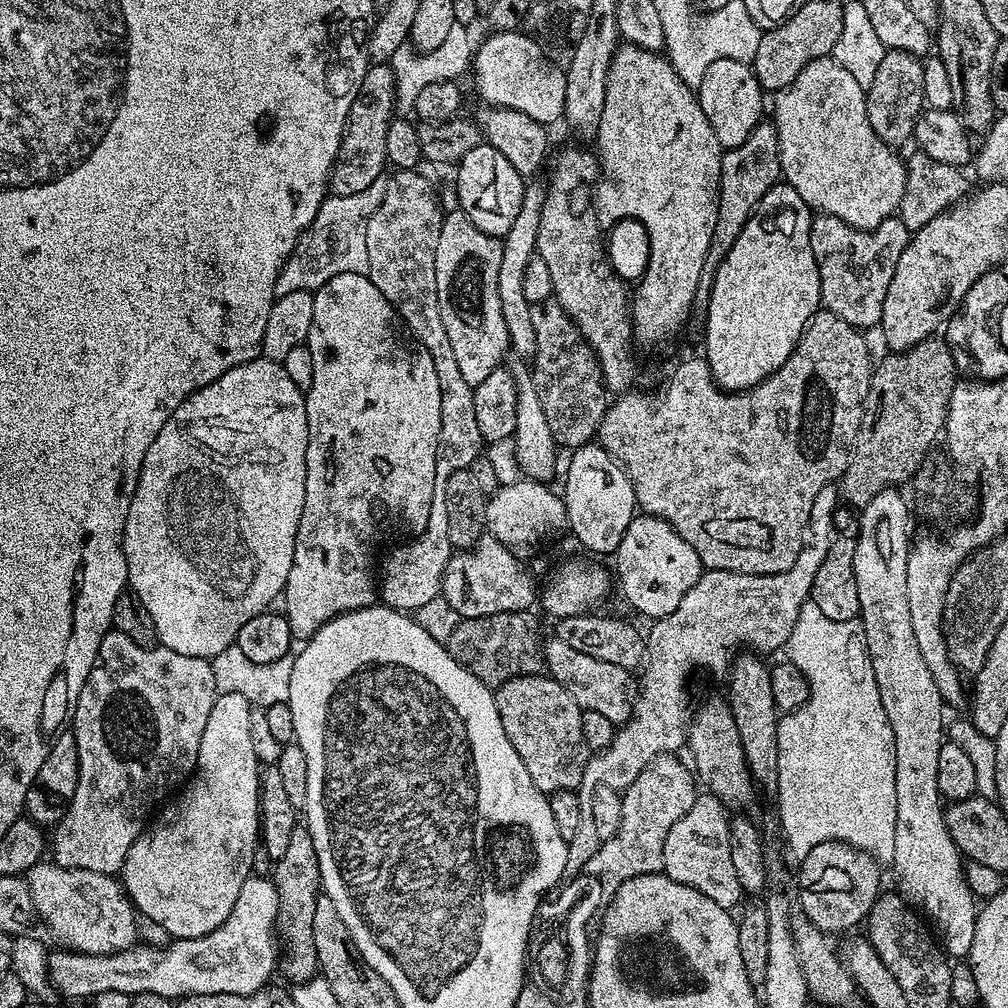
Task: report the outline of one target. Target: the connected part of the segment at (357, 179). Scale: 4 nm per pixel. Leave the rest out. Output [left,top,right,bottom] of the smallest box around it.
[328,63,397,195]

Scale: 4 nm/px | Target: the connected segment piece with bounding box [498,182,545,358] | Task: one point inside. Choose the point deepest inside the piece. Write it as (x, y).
(519, 246)

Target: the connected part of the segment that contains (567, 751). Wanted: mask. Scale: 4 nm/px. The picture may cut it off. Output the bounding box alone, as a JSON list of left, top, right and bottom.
[494,674,590,794]

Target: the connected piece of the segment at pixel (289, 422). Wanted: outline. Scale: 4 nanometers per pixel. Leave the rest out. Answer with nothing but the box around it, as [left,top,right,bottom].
[124,358,308,658]

